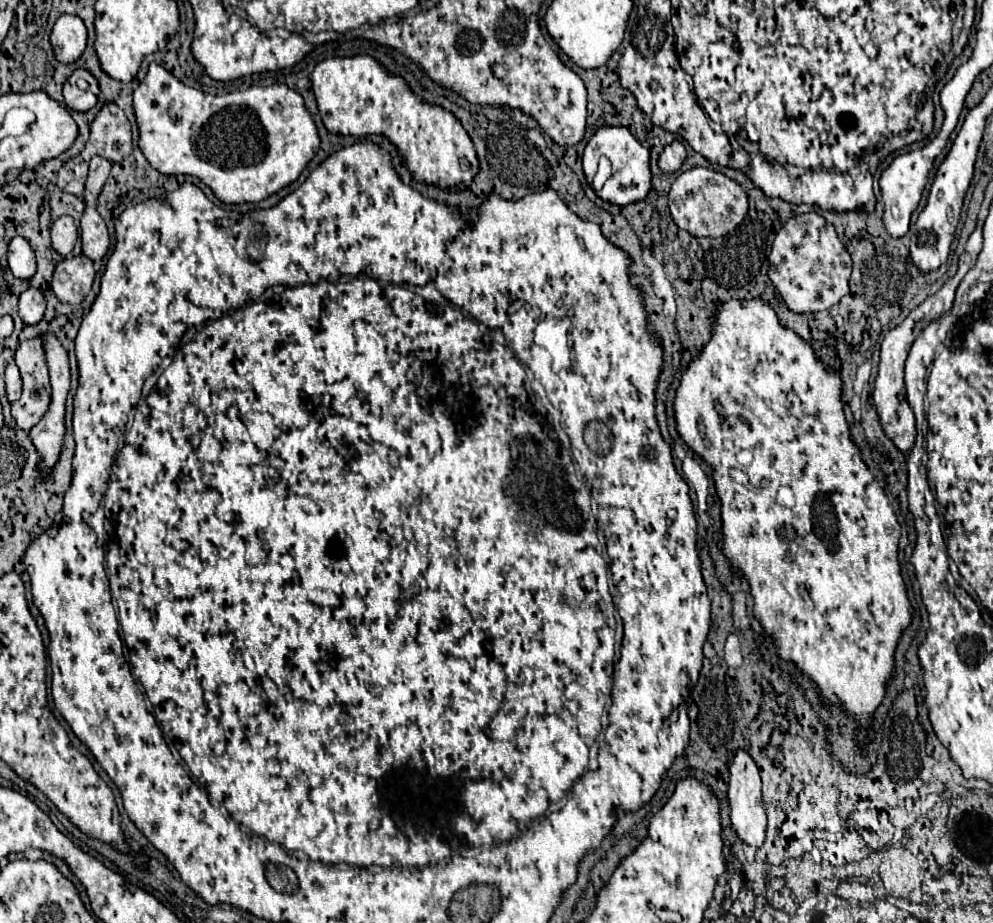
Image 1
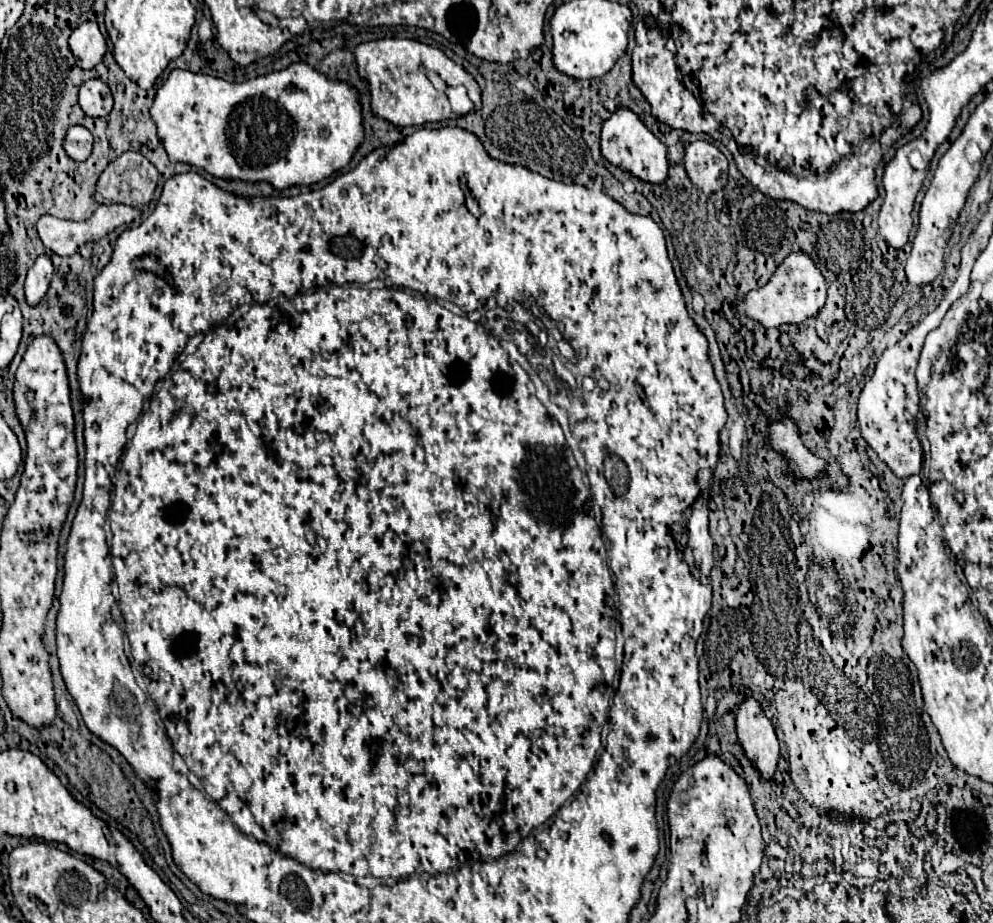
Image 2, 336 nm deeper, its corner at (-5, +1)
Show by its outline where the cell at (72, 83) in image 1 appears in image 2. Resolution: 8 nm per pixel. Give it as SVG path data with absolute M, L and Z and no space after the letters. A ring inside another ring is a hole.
M99 78L87 80L79 90L79 104L87 116L107 116L113 110L109 86Z

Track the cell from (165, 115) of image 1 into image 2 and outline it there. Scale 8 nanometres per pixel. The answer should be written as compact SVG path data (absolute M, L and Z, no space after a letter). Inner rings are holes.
M295 62L279 72L271 72L265 76L257 76L245 82L227 82L223 78L215 78L215 76L207 76L207 74L195 74L189 70L173 70L171 76L163 82L163 86L157 90L155 102L151 106L151 118L157 124L157 132L161 138L161 144L169 156L169 160L173 162L187 162L193 164L197 168L203 168L205 172L209 172L215 178L239 178L239 180L265 180L269 184L273 184L275 188L283 190L289 186L309 186L313 182L319 182L323 178L329 178L333 172L345 168L353 154L357 152L357 148L361 146L363 138L365 138L365 128L363 128L363 116L361 116L361 102L359 102L359 92L349 86L343 80L331 80L325 74L321 74L319 70L311 68L305 62Z

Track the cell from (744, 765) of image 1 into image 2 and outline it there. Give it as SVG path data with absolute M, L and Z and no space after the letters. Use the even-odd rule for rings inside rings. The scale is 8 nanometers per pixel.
M745 698L737 710L737 736L761 776L771 778L779 762L779 740L771 720L755 698Z

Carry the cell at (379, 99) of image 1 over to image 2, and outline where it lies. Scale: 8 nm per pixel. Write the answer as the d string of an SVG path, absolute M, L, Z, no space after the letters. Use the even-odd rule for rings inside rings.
M383 38L359 44L353 52L359 74L369 80L373 112L395 126L419 126L423 122L455 118L445 94L445 88L449 86L465 86L475 108L481 104L481 90L475 78L435 46L407 38Z

